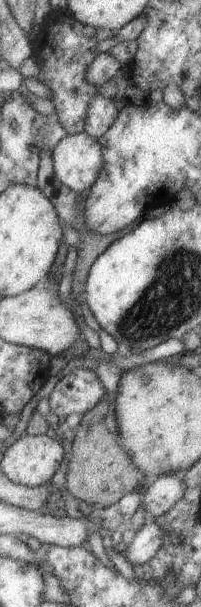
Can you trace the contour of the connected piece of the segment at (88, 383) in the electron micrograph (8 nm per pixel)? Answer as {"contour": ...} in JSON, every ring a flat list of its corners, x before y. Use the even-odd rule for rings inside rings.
{"contour":[[84,365,64,374,49,394,50,411,60,422,70,413,90,411,104,395,104,387,94,371]]}

